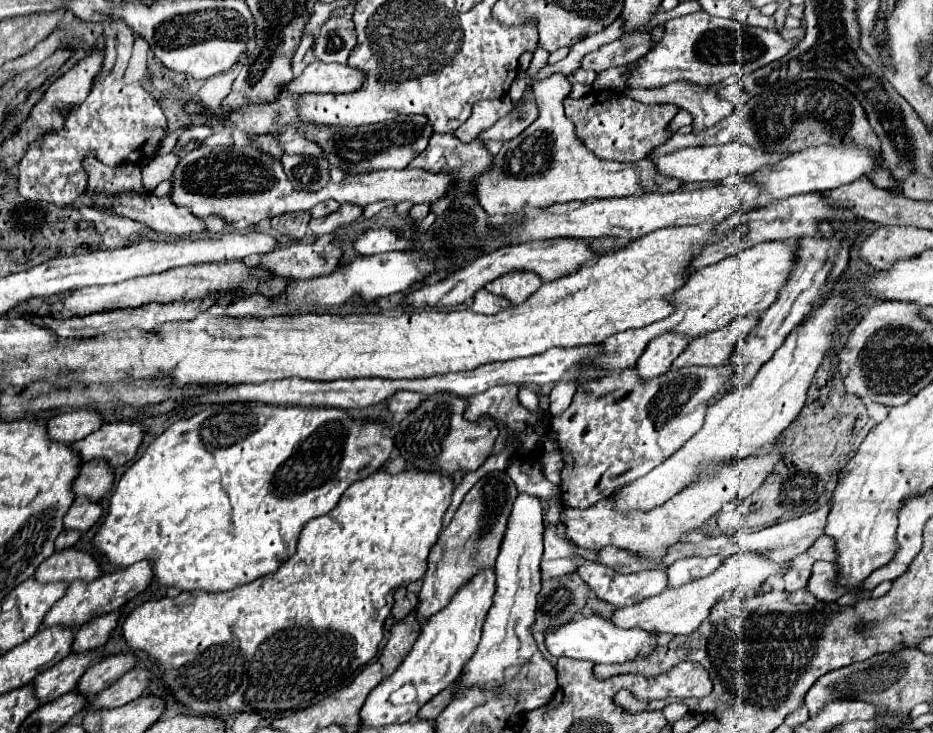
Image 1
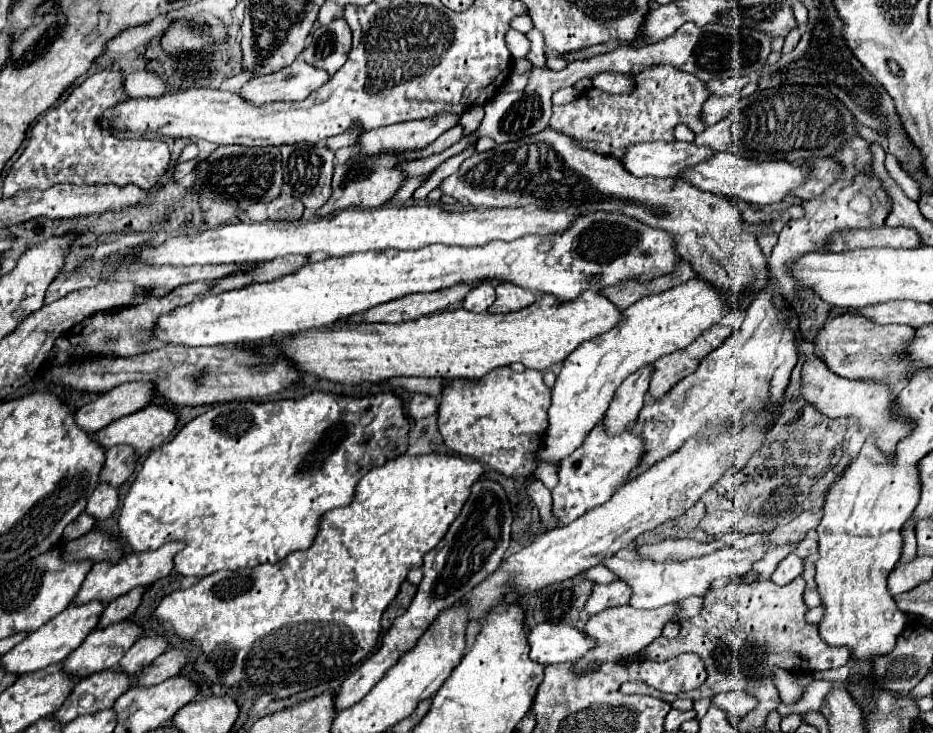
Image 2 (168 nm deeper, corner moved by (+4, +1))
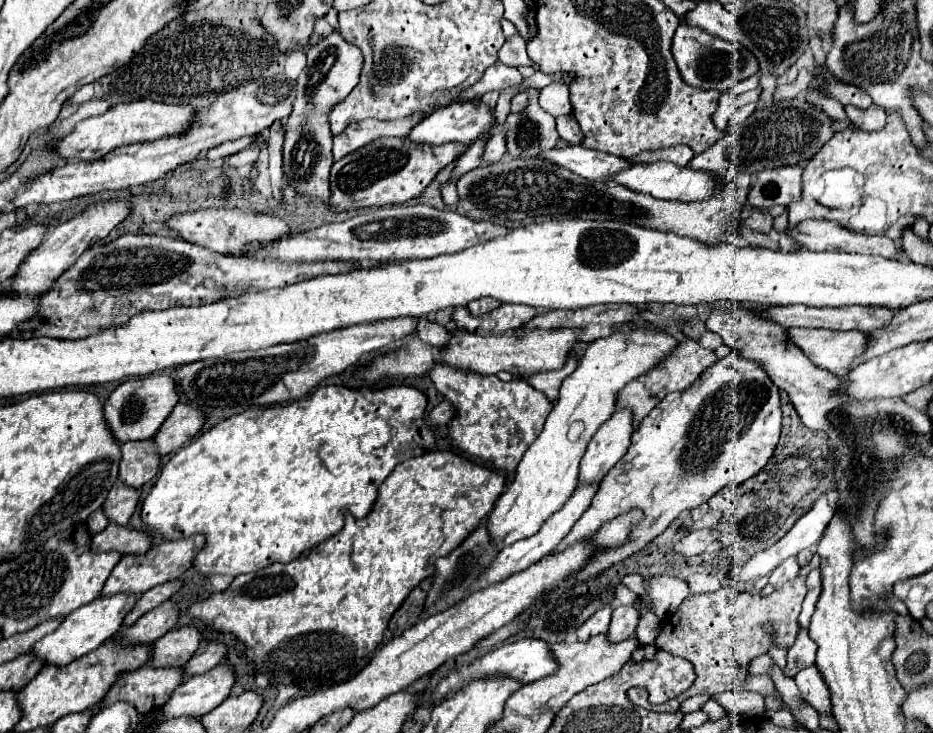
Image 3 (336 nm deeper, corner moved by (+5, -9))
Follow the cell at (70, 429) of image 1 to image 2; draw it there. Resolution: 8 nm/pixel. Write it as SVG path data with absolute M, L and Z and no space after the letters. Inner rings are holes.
M153 382L119 384L109 392L101 394L97 400L79 408L75 414L75 420L81 428L95 434L115 420L143 410L157 394L153 386L155 386Z

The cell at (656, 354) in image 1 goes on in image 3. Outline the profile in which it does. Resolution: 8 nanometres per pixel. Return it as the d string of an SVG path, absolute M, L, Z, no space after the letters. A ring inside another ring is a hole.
M618 408L592 436L580 462L580 482L602 482L606 472L626 454L632 436L632 412Z

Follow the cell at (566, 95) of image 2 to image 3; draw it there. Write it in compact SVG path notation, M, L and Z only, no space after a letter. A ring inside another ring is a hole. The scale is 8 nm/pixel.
M554 82L554 84L546 86L546 88L542 88L540 106L548 114L552 114L554 118L570 114L572 112L572 104L570 104L570 90L568 90L568 86L560 84L560 82Z

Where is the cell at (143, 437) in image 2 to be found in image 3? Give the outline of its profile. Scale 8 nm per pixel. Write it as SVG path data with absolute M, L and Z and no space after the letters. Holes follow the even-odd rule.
M176 404L168 420L164 420L164 426L160 426L160 430L152 436L158 454L166 456L188 444L190 438L198 434L202 424L204 424L204 416L200 410L186 404Z

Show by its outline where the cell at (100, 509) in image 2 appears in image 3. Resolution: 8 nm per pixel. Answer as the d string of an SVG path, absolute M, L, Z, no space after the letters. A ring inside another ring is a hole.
M118 480L110 488L108 498L102 504L102 510L110 522L126 524L128 518L132 516L132 512L136 510L136 502L138 502L138 490L126 486L124 482Z

